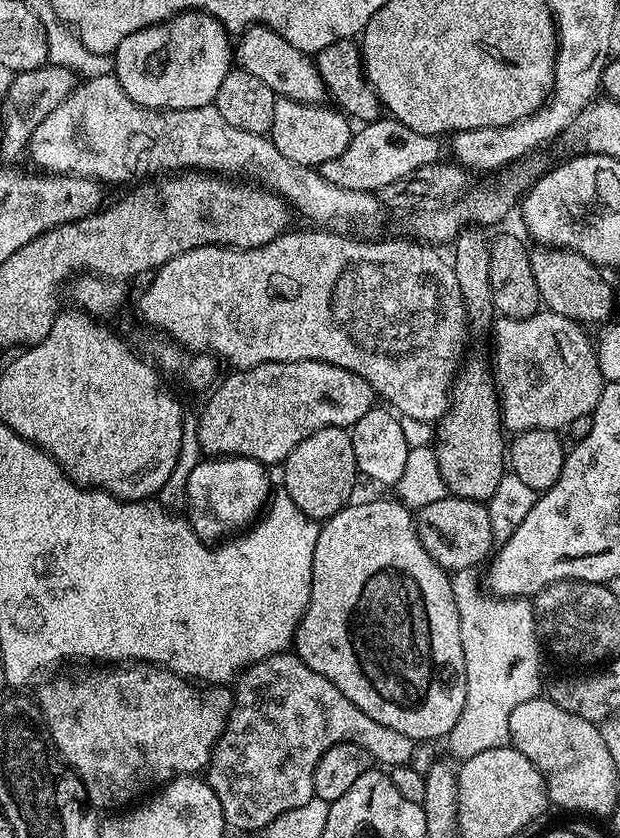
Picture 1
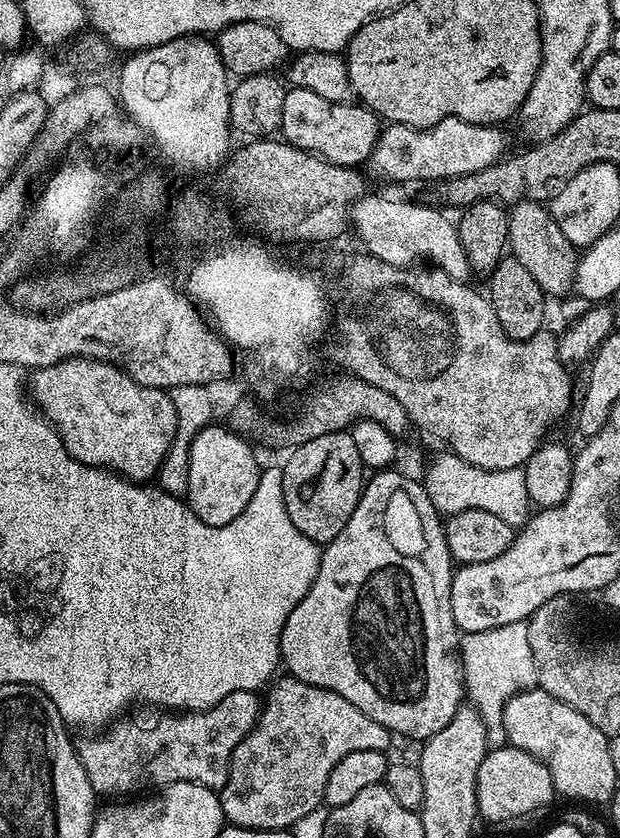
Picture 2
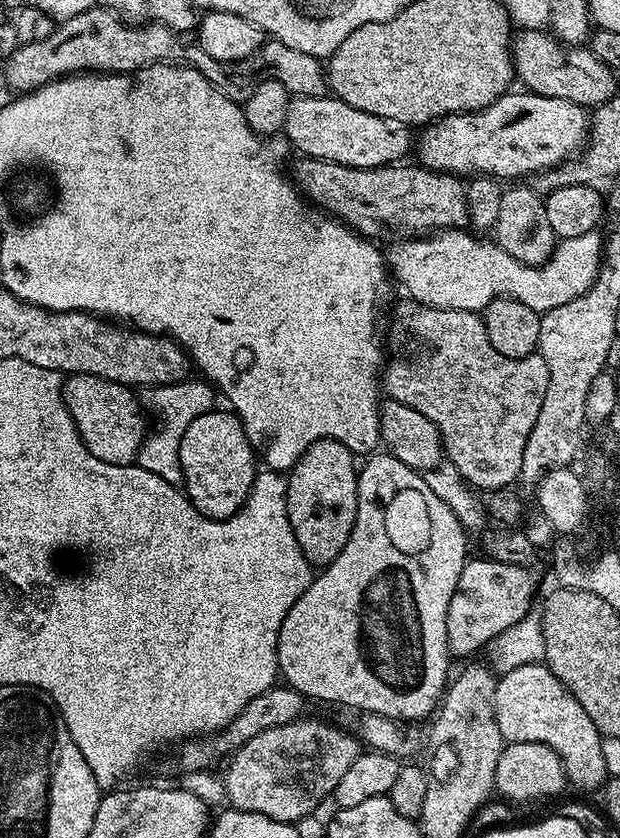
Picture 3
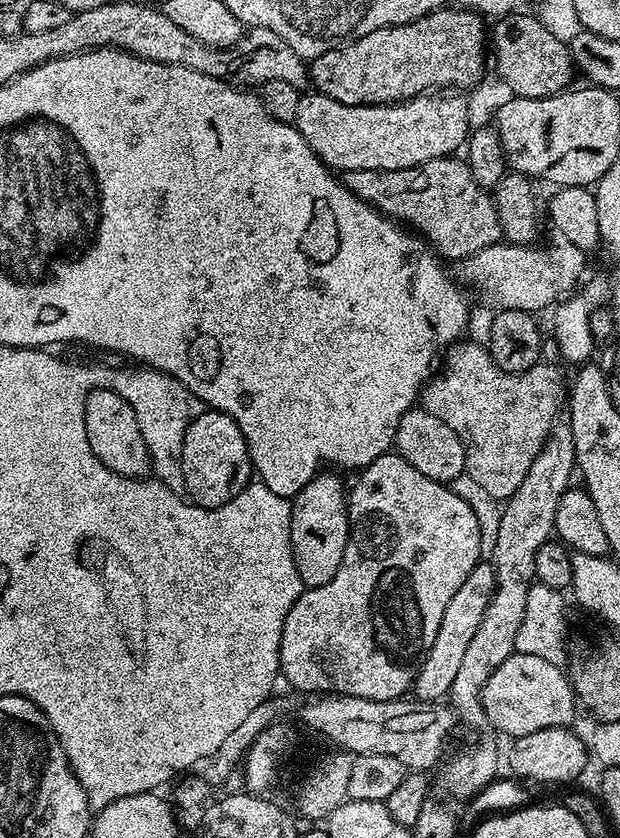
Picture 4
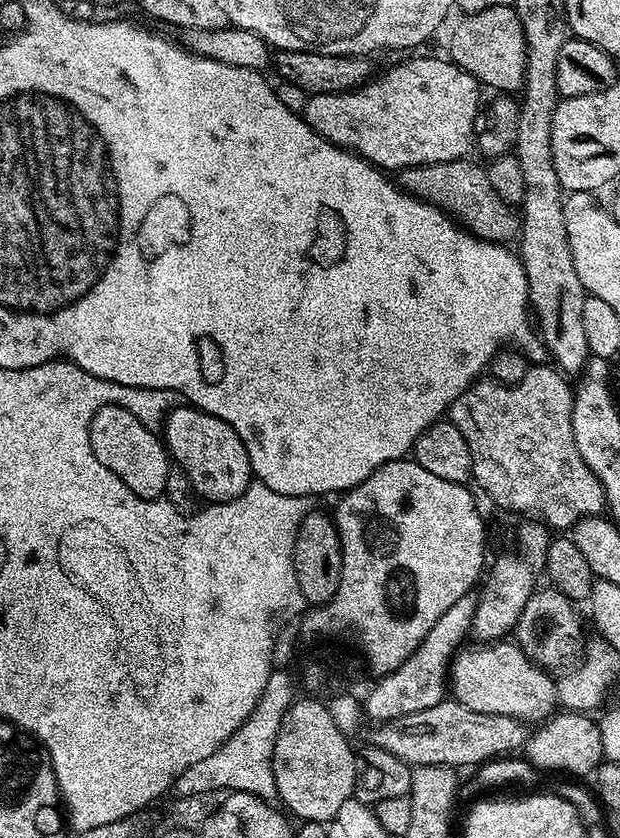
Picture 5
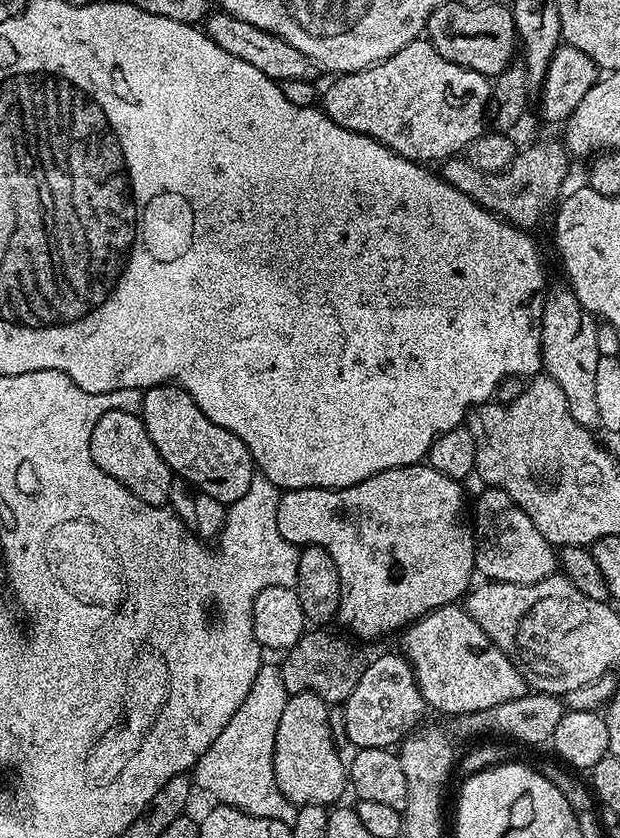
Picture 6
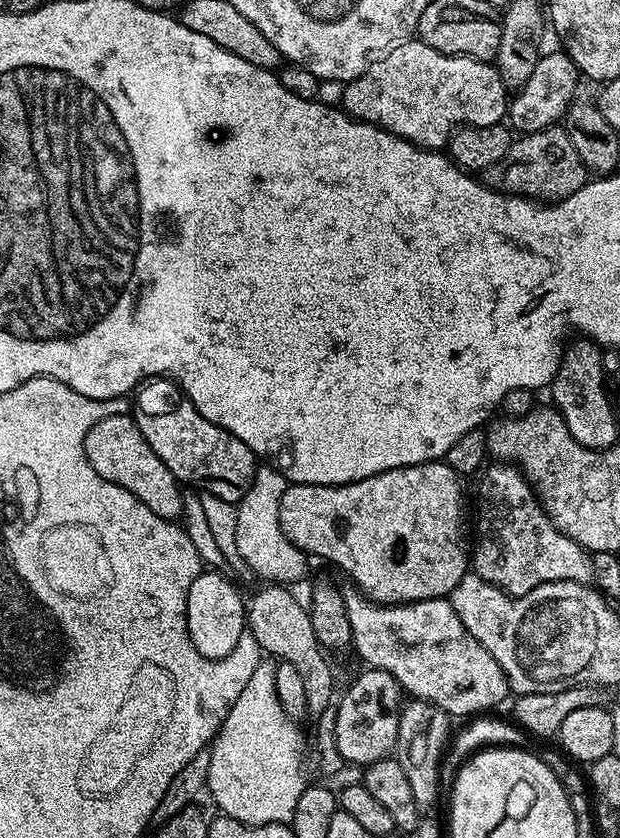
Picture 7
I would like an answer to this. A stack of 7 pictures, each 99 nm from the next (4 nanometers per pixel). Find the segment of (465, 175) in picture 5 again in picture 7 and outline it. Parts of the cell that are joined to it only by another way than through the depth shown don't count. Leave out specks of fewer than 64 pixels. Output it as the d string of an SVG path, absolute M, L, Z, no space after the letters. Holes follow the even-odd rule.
M553 126L537 132L525 132L513 139L510 150L494 166L485 168L482 183L495 192L507 192L510 196L522 196L525 200L537 202L555 202L574 194L588 183L588 167L578 158L574 142L570 142L563 127Z

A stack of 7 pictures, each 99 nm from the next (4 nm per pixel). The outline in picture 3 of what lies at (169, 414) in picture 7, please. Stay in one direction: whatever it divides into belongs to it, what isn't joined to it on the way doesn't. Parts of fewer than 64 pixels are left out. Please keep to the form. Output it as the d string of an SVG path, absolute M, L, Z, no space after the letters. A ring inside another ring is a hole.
M213 410L202 414L202 418L194 418L184 424L186 434L182 434L180 447L180 461L184 475L183 487L189 502L203 515L211 520L226 520L235 512L240 511L242 505L248 501L252 493L252 483L256 480L258 471L258 457L252 450L252 444L246 438L244 427L236 413L231 410Z

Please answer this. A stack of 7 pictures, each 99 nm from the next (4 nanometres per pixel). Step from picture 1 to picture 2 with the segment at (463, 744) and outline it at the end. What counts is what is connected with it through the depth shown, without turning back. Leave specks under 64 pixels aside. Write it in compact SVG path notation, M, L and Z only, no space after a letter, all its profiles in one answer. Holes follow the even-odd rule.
M527 623L506 624L490 630L467 633L461 639L458 651L460 662L464 666L466 696L486 726L489 745L503 745L506 740L504 734L506 702L515 692L522 692L536 684Z

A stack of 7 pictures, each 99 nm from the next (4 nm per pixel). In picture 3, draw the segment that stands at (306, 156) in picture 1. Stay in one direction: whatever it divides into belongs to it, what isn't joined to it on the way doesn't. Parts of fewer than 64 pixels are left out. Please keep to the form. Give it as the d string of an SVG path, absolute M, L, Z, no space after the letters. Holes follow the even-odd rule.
M325 94L293 98L286 110L283 135L300 156L313 156L355 168L381 168L384 164L403 161L407 152L409 155L414 136L408 132L411 131L405 125L354 110L354 106L346 106L346 102Z

